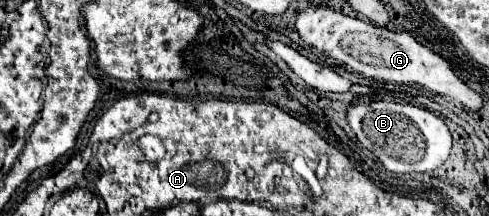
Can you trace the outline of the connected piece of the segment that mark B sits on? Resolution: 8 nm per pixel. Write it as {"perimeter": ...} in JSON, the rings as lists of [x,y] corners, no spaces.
{"perimeter":[[[379,100],[349,106],[347,120],[359,142],[369,148],[389,172],[431,172],[451,154],[451,134],[445,122],[429,110],[417,108],[411,103]]]}

